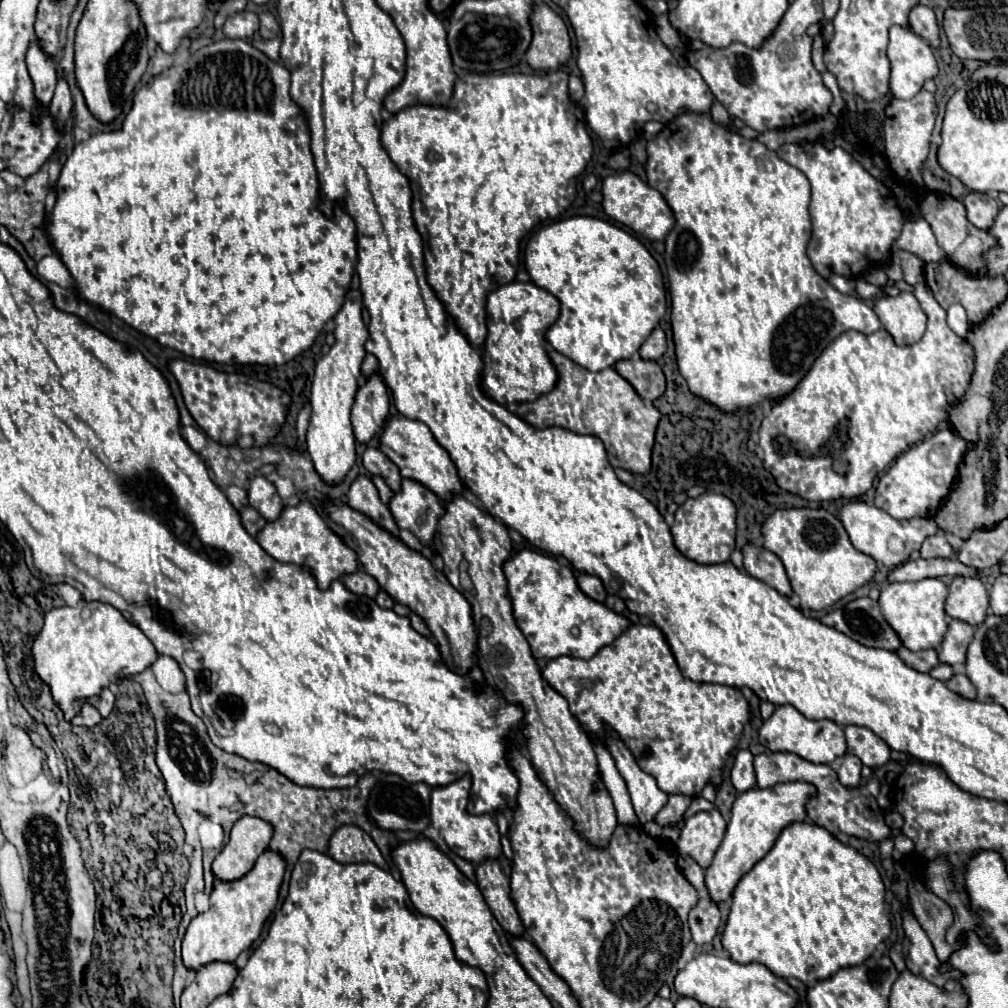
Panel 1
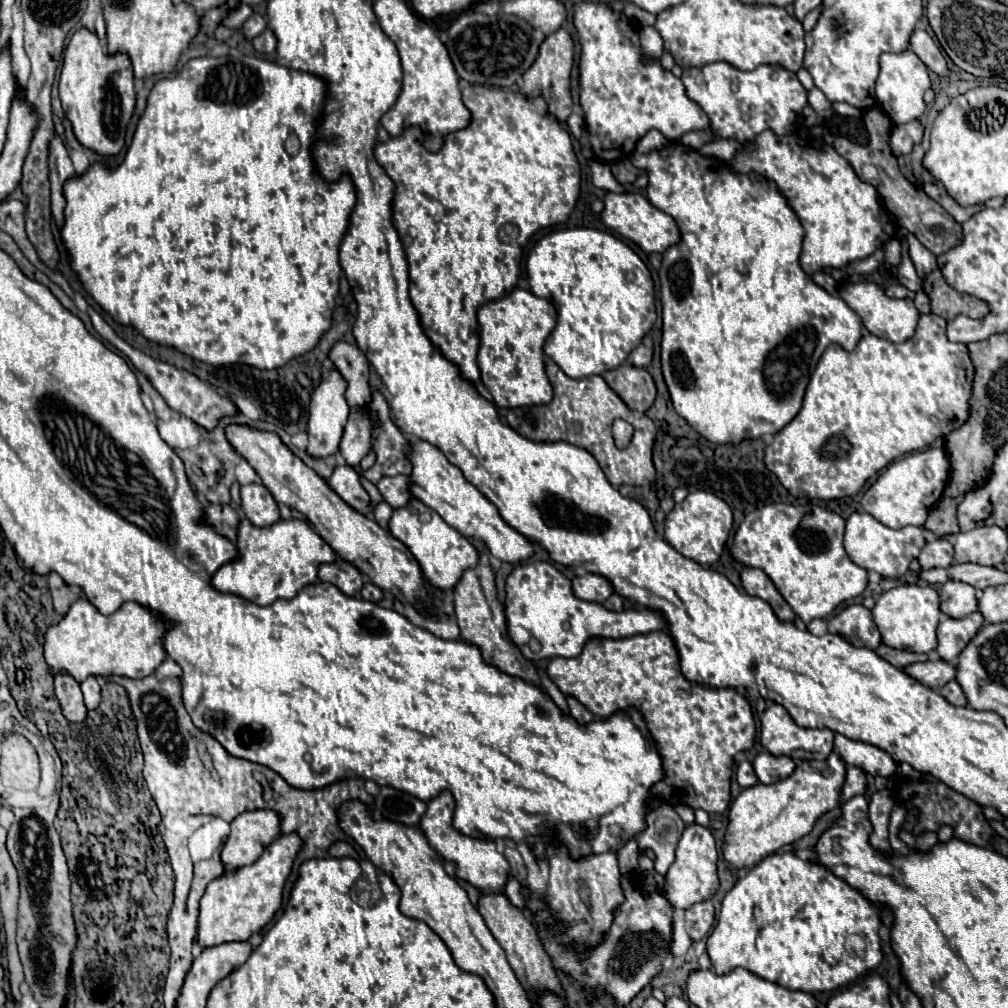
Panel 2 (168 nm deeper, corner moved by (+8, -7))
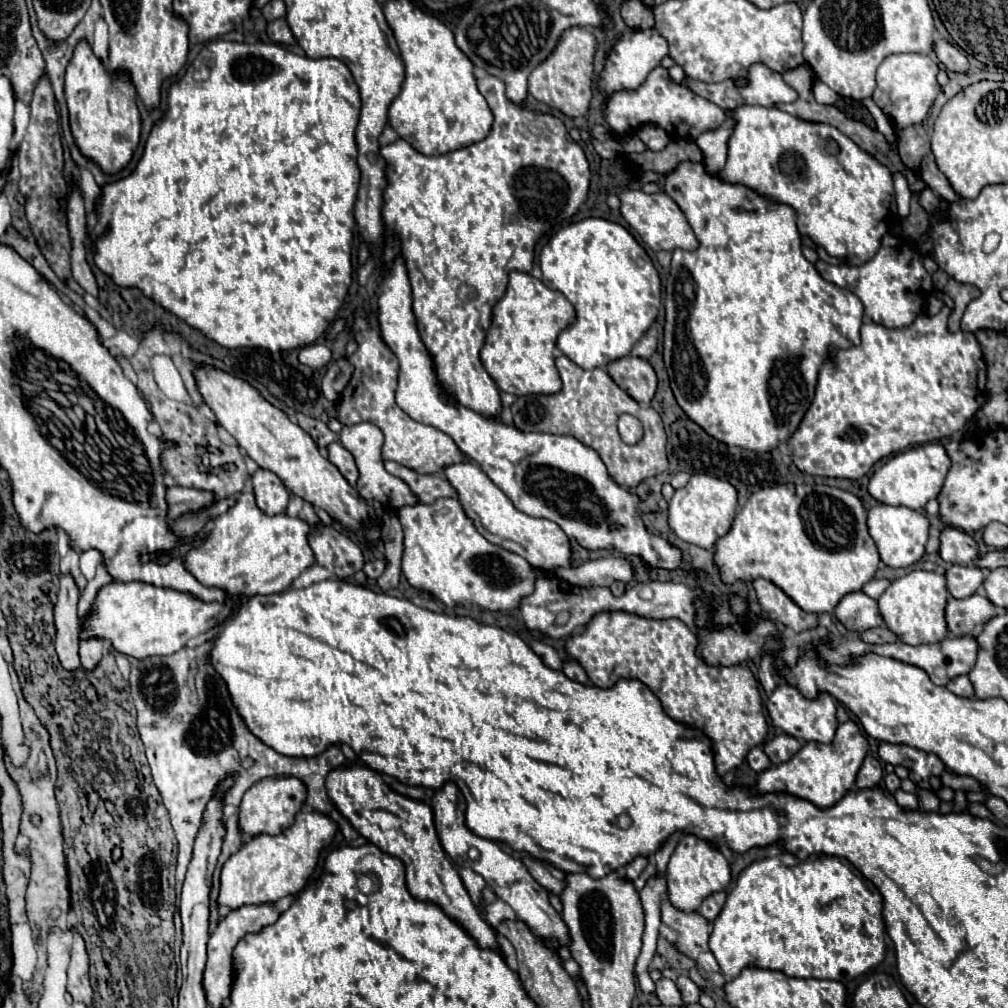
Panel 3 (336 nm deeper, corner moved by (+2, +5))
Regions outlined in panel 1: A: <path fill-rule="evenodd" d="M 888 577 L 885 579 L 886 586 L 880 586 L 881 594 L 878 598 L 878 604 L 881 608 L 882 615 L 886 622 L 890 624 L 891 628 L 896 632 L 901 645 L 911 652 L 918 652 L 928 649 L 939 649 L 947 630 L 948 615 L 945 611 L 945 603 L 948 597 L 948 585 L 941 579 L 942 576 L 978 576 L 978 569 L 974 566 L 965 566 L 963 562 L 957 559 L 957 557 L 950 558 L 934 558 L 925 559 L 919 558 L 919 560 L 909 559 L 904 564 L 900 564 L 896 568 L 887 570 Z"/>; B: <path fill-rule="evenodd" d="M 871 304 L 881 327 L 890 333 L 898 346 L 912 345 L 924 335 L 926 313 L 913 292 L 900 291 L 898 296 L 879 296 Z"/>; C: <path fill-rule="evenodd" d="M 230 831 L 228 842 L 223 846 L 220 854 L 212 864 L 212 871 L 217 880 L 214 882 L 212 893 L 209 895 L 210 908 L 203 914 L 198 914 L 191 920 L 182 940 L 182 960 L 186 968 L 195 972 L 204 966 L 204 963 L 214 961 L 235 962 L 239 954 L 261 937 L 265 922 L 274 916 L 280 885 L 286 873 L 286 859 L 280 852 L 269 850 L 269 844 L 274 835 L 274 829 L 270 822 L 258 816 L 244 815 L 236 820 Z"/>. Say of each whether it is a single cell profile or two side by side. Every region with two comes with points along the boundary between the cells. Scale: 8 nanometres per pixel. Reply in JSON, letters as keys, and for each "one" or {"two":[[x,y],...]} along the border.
{"A":{"two":[[940,579],[937,577],[926,577],[919,580],[886,582]]},"B":"one","C":{"two":[[268,849],[255,860],[254,865],[244,875],[230,880],[217,879]]}}

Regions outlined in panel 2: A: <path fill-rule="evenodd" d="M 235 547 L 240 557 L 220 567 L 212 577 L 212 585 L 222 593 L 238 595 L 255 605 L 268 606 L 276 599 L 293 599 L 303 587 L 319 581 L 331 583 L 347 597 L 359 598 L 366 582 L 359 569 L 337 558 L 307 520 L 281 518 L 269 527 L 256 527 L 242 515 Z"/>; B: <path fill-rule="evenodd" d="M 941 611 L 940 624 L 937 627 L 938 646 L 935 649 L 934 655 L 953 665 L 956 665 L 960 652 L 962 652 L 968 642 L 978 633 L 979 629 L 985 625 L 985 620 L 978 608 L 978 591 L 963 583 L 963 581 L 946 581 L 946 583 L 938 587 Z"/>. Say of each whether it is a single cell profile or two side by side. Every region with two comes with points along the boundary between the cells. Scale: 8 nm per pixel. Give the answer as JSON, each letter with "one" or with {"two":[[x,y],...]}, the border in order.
{"A":{"two":[[337,558],[333,562],[322,564],[317,569],[319,580]]},"B":{"two":[[978,612],[971,612],[961,618],[942,615]]}}

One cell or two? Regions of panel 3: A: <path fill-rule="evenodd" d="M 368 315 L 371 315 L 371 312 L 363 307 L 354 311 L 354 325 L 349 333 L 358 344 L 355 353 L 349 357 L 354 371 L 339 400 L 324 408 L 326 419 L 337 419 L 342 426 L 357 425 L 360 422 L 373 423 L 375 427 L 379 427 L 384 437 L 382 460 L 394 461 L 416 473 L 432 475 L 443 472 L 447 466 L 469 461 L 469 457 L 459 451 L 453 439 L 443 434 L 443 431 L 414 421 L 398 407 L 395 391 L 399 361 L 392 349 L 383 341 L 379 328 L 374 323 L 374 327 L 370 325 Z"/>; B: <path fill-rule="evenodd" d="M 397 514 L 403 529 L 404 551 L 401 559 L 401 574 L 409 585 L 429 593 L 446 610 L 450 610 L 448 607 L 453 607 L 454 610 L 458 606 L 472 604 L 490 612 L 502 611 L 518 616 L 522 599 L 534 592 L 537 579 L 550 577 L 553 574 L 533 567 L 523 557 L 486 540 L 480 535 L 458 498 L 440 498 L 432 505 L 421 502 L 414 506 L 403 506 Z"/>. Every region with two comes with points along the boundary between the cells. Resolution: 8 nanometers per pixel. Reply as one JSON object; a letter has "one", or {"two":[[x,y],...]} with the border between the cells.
{"A":"one","B":"one"}

